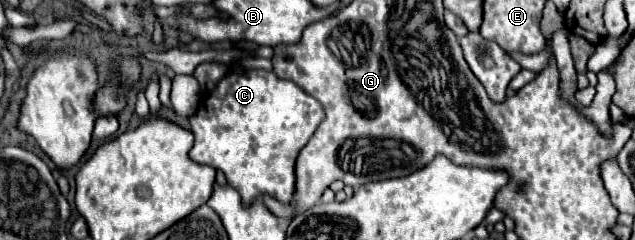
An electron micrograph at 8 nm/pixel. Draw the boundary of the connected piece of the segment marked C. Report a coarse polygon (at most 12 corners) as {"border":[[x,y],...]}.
{"border":[[230,72],[190,116],[190,158],[244,204],[288,204],[320,104]]}

